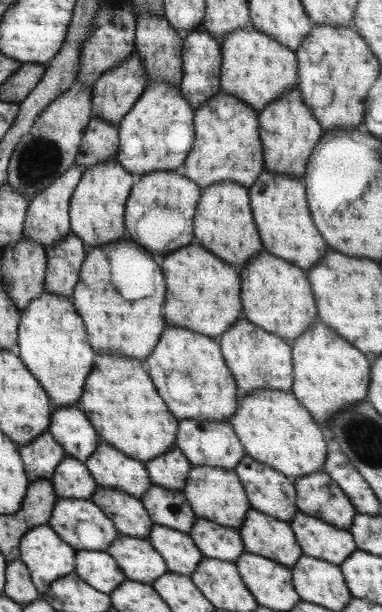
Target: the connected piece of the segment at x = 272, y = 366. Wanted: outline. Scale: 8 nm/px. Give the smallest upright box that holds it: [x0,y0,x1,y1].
[216,311,292,394]

